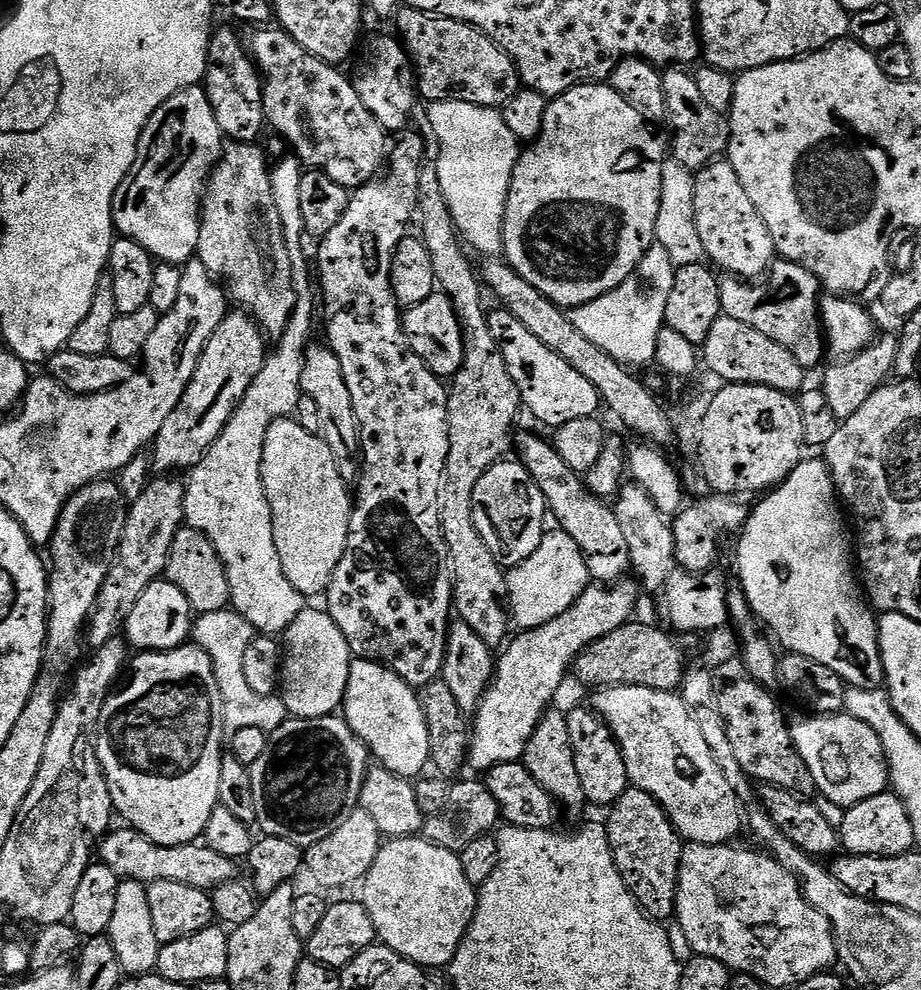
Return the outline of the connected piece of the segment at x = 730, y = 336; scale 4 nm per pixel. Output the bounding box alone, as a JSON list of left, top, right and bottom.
[702,314,806,394]

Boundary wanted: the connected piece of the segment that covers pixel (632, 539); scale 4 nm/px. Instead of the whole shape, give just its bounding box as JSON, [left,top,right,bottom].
[614,482,678,592]

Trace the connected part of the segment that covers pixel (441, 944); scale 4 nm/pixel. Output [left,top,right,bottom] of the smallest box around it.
[362,838,478,970]

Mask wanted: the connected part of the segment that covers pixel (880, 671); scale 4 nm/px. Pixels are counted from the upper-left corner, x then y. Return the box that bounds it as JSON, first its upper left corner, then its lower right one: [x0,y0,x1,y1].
[736,458,886,689]

